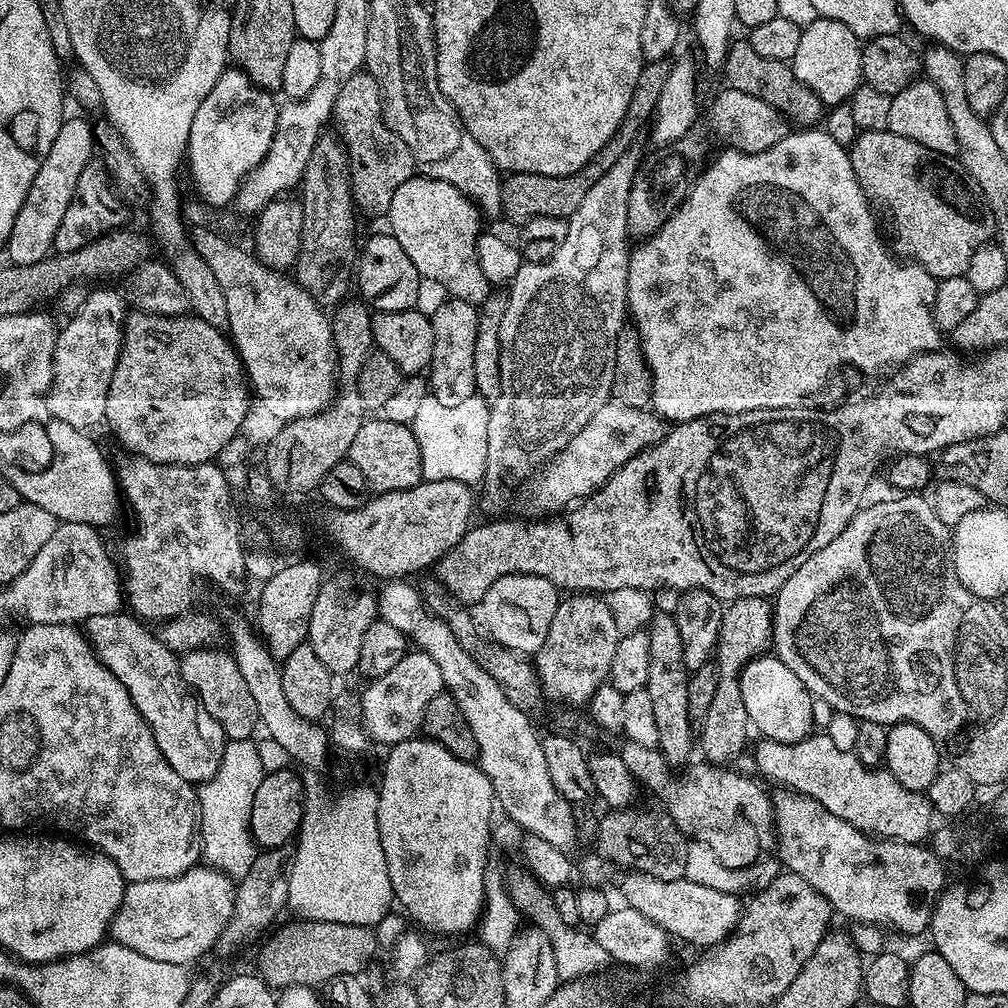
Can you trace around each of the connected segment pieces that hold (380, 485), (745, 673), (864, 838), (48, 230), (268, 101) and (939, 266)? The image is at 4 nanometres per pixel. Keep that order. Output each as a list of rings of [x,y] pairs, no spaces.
[[[385,418],[365,419],[350,446],[348,459],[362,470],[362,478],[366,478],[369,489],[376,494],[413,488],[422,479],[420,447],[411,427]]]
[[[774,654],[759,656],[750,661],[740,672],[740,689],[742,690],[742,703],[746,706],[749,725],[761,733],[763,739],[793,744],[799,740],[813,735],[812,728],[812,704],[814,698],[802,686],[798,674],[786,666]]]
[[[776,790],[771,793],[773,818],[775,820],[775,839],[778,844],[778,856],[787,871],[800,878],[805,878],[831,903],[833,911],[855,923],[874,924],[885,929],[893,928],[896,932],[905,932],[916,936],[919,932],[927,933],[932,923],[932,914],[936,910],[936,901],[945,891],[945,861],[932,853],[931,847],[923,843],[907,844],[897,840],[881,840],[868,836],[862,830],[842,822],[838,814],[830,814],[826,806],[814,802],[801,792]]]
[[[76,116],[66,118],[50,145],[50,154],[42,158],[42,166],[38,166],[38,174],[26,194],[26,202],[22,202],[22,210],[18,210],[18,218],[14,218],[14,226],[10,230],[10,238],[6,245],[8,264],[33,264],[44,259],[53,251],[54,234],[58,234],[58,225],[66,215],[66,206],[76,193],[78,178],[82,178],[82,170],[92,163],[94,152],[94,132],[83,120]]]
[[[229,66],[214,82],[214,90],[206,94],[194,122],[186,151],[186,172],[192,175],[196,192],[212,208],[233,203],[240,184],[266,158],[276,133],[277,97],[256,87],[245,72]]]
[[[887,130],[882,132],[860,132],[851,145],[850,155],[854,166],[854,174],[858,178],[858,186],[862,186],[862,190],[868,199],[868,204],[872,207],[872,213],[876,216],[883,235],[894,245],[895,255],[905,261],[921,264],[930,275],[936,277],[937,281],[965,275],[970,266],[970,258],[974,258],[976,251],[996,236],[996,220],[992,217],[992,212],[988,209],[987,202],[984,201],[982,190],[978,186],[978,182],[974,182],[974,178],[970,178],[970,174],[961,166],[959,159],[943,156],[934,150],[926,150],[926,146],[918,146],[918,142],[910,142],[910,138],[902,138],[898,134]]]

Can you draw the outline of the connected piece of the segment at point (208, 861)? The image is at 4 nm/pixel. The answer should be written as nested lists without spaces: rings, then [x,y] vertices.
[[[251,739],[228,740],[217,774],[197,789],[197,819],[203,863],[217,872],[225,872],[236,882],[248,873],[258,855],[249,830],[250,809],[255,791],[266,775],[266,767],[253,742]]]

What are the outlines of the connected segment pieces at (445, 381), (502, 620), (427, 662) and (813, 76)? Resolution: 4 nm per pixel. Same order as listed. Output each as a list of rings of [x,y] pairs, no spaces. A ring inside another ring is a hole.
[[[448,298],[445,301],[445,304],[438,305],[433,312],[430,312],[432,329],[434,330],[434,354],[426,369],[427,387],[430,389],[430,395],[438,398],[438,402],[442,402],[442,406],[459,406],[465,398],[476,395],[474,342],[478,338],[480,313],[477,305],[467,304],[465,300]]]
[[[507,575],[490,586],[484,600],[489,606],[481,607],[480,620],[490,630],[491,639],[526,656],[535,654],[546,640],[560,601],[560,592],[546,578],[537,575]]]
[[[412,650],[384,676],[373,679],[362,694],[360,722],[373,743],[391,746],[413,739],[423,727],[426,707],[444,690],[438,664],[425,652]]]
[[[821,16],[812,24],[802,28],[802,39],[798,42],[798,51],[790,61],[792,72],[816,95],[826,106],[846,104],[851,101],[856,89],[860,87],[862,74],[862,54],[864,49],[859,36],[850,30],[850,26],[842,26],[842,22],[834,22]]]

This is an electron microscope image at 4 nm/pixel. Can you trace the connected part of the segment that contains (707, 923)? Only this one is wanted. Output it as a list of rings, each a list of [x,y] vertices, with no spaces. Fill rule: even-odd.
[[[629,871],[623,873],[620,890],[625,905],[645,915],[661,926],[673,939],[680,939],[694,946],[707,950],[720,944],[731,935],[740,920],[741,901],[726,892],[724,888],[706,886],[687,877],[682,879],[655,879],[645,872]]]

